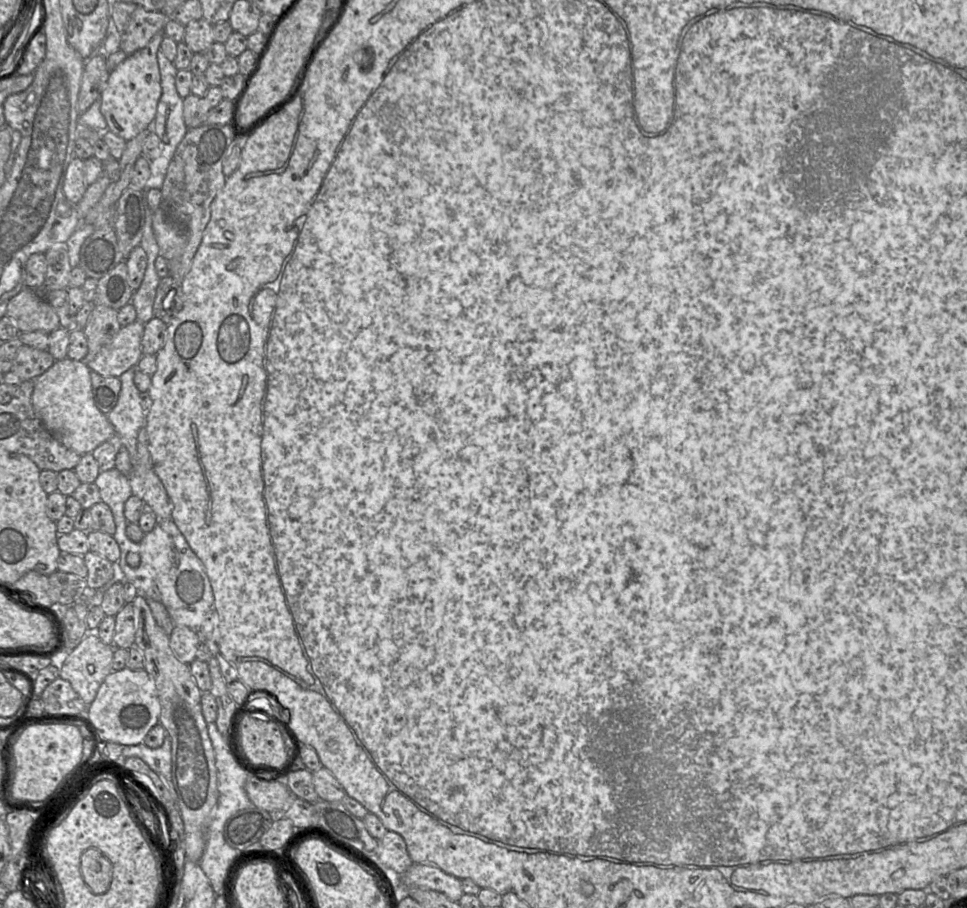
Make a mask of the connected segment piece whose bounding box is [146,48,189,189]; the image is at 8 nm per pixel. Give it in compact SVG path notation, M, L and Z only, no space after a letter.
M159 48L157 52L157 60L161 76L162 94L158 102L155 119L152 123L152 131L154 131L160 138L160 155L150 161L150 177L146 182L146 188L161 189L167 168L172 160L177 146L186 135L189 128L186 126L183 117L183 99L177 92L175 85L175 77L178 69L175 67Z

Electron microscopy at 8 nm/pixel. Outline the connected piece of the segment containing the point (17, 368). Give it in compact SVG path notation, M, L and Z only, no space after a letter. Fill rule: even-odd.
M22 345L12 361L11 371L22 380L35 379L49 369L55 361L48 350Z

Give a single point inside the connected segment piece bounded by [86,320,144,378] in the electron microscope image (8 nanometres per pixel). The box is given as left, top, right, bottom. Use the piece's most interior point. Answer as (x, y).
(123, 351)

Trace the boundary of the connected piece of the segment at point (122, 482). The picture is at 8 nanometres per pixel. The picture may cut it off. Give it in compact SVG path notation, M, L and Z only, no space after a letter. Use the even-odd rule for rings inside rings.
M117 468L100 472L97 476L94 484L98 487L101 500L109 506L113 514L115 524L118 524L118 537L119 537L119 548L120 558L126 558L129 552L133 552L133 542L126 535L127 519L124 515L124 504L126 500L133 495L133 489L130 486L129 476L122 474Z

